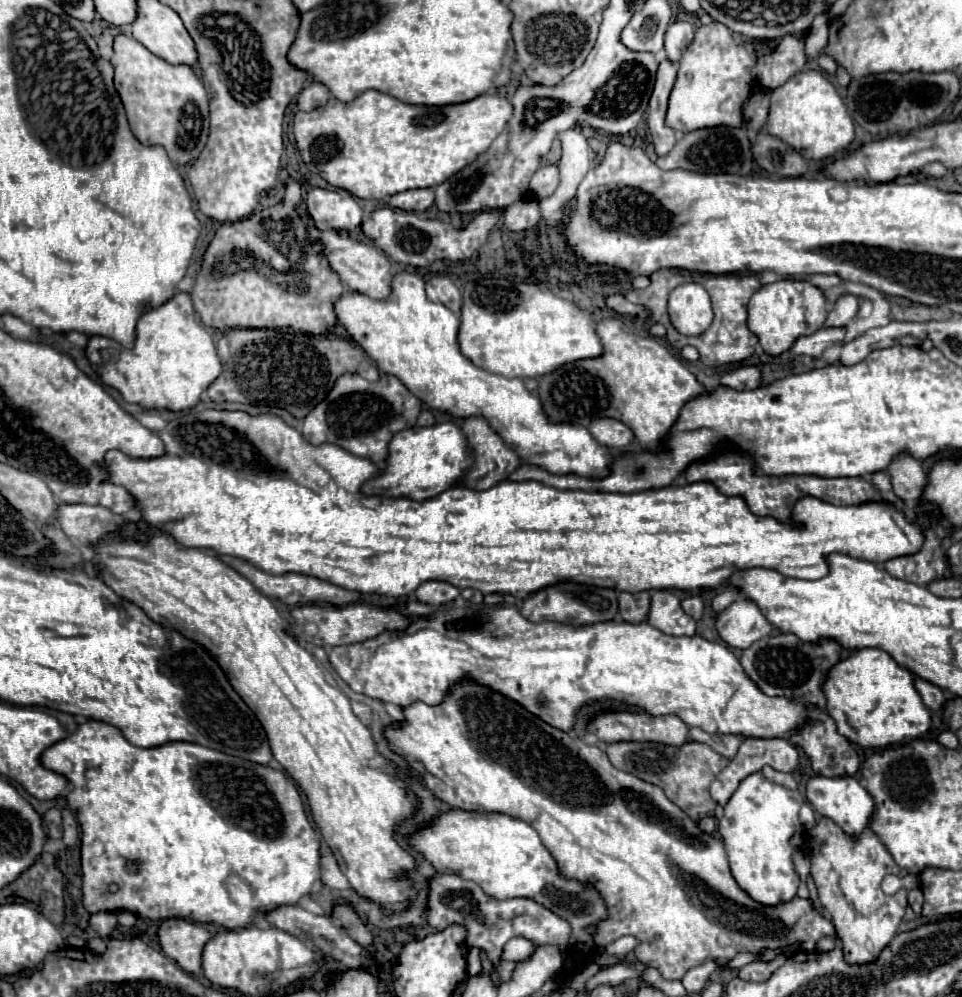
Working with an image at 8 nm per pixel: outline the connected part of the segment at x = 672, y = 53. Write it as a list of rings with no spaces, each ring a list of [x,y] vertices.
[[[673,22],[669,24],[667,28],[667,34],[665,34],[665,52],[667,52],[667,58],[671,62],[677,62],[683,52],[689,48],[689,44],[693,42],[693,26],[689,22]]]

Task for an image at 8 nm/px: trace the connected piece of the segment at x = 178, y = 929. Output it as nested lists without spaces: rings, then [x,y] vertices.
[[[169,918],[161,922],[157,936],[163,952],[173,958],[185,972],[193,976],[201,974],[203,948],[211,940],[207,928],[183,918]]]

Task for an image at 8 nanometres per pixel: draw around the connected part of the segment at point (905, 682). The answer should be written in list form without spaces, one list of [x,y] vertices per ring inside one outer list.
[[[863,648],[849,654],[845,660],[833,666],[829,672],[829,684],[825,684],[827,714],[835,720],[837,732],[859,748],[887,748],[893,744],[923,738],[931,728],[931,714],[915,690],[915,674],[899,666],[881,648]]]

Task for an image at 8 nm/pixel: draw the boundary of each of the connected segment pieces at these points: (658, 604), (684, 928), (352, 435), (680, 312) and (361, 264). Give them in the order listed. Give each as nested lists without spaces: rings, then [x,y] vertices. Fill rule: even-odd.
[[[653,590],[647,624],[669,636],[695,636],[695,620],[681,610],[679,598],[669,590]]]
[[[457,684],[457,688],[453,688],[453,692],[449,692],[449,700],[445,700],[445,704],[439,704],[437,708],[427,706],[427,704],[411,704],[409,708],[403,710],[405,712],[405,726],[397,726],[397,728],[385,728],[385,736],[389,740],[389,746],[407,758],[409,766],[421,774],[425,786],[429,790],[435,792],[435,796],[439,796],[443,802],[461,808],[461,810],[475,810],[475,812],[499,812],[499,814],[509,814],[509,816],[517,816],[521,820],[525,820],[529,826],[533,826],[541,838],[541,842],[545,844],[545,848],[553,854],[553,858],[559,864],[559,870],[563,876],[567,878],[577,878],[577,880],[589,880],[595,884],[595,888],[601,892],[601,896],[605,896],[605,902],[609,904],[609,920],[605,920],[605,924],[599,924],[599,934],[595,936],[595,944],[597,948],[605,948],[609,942],[617,940],[619,936],[625,934],[637,934],[639,938],[639,946],[635,948],[635,956],[639,962],[657,968],[661,972],[661,976],[665,980],[681,980],[685,976],[685,972],[701,962],[705,962],[707,958],[717,960],[717,964],[725,964],[727,960],[731,960],[737,952],[761,952],[765,948],[781,948],[793,942],[803,942],[801,950],[813,952],[815,950],[815,942],[821,936],[833,936],[835,928],[831,924],[831,920],[817,910],[811,900],[801,900],[801,898],[793,898],[791,902],[779,904],[775,908],[757,904],[755,900],[751,900],[733,880],[731,870],[729,870],[729,862],[727,862],[727,854],[723,848],[721,840],[715,840],[715,836],[705,836],[703,832],[699,832],[697,822],[693,822],[685,812],[681,812],[681,808],[677,808],[665,794],[661,788],[657,788],[655,784],[643,782],[633,774],[621,772],[617,770],[607,754],[595,746],[587,746],[583,740],[579,738],[571,738],[567,732],[561,732],[549,724],[545,724],[541,718],[533,716],[531,712],[527,712],[525,708],[521,708],[519,704],[513,704],[511,700],[505,700],[505,696],[497,694],[497,692],[489,692],[489,688],[479,686],[479,684]]]
[[[343,374],[333,392],[309,412],[303,422],[303,438],[313,446],[321,446],[325,442],[345,448],[355,456],[367,458],[379,468],[387,458],[387,444],[393,438],[393,432],[401,432],[405,428],[413,428],[417,416],[421,412],[421,400],[411,394],[401,380],[389,374],[381,374],[377,382],[369,382],[359,374]]]
[[[679,284],[669,296],[669,318],[683,336],[699,336],[713,322],[711,298],[701,284]]]
[[[315,226],[309,228],[309,240],[317,240],[325,246],[325,256],[327,256],[331,268],[341,276],[341,282],[345,282],[345,286],[349,286],[351,290],[355,290],[359,294],[377,298],[377,300],[389,298],[393,272],[389,270],[391,262],[383,250],[379,250],[373,244],[365,244],[365,242],[351,240],[351,238],[341,238],[333,230],[319,230]]]

